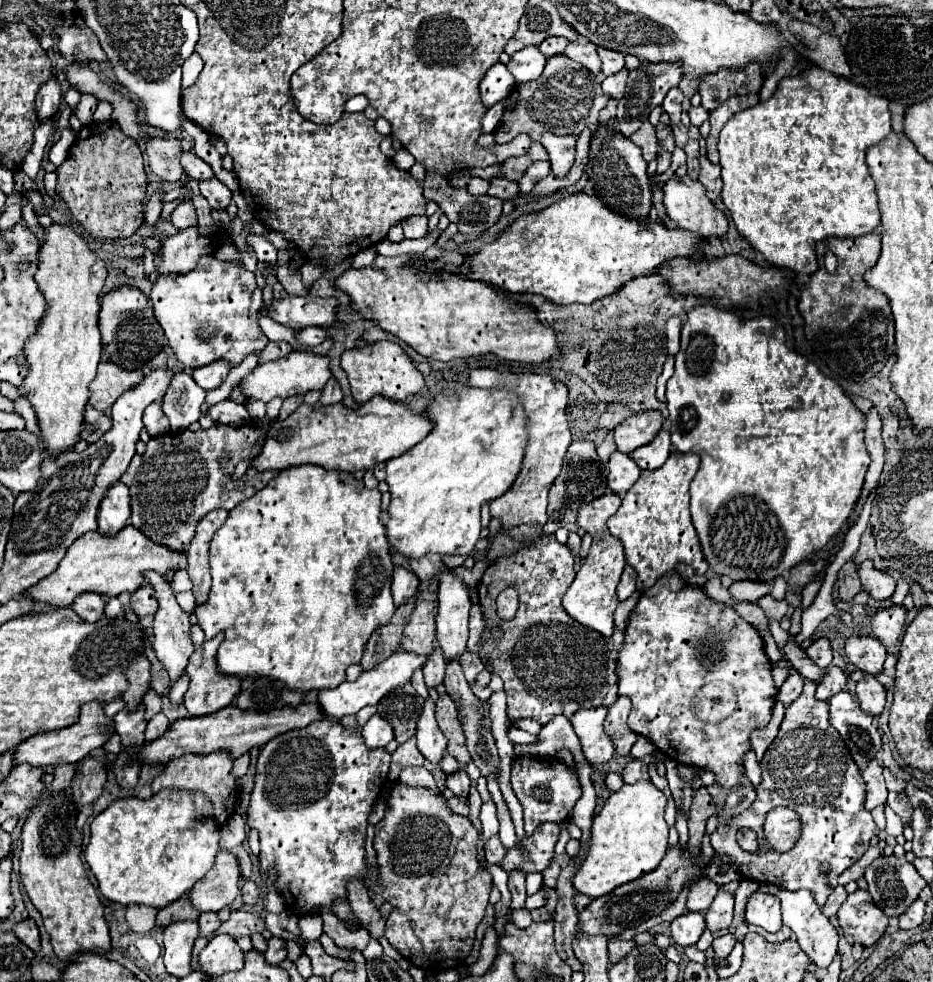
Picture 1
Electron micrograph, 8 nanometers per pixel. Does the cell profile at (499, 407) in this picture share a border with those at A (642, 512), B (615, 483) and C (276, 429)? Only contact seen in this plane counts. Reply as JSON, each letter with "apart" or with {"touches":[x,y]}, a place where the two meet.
{"A":"apart","B":"apart","C":{"touches":[418,441]}}

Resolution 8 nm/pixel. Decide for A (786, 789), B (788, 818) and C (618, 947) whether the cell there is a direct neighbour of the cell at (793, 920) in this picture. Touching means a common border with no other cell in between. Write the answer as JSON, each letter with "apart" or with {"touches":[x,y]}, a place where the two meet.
{"A":{"touches":[794,890]},"B":"apart","C":"apart"}

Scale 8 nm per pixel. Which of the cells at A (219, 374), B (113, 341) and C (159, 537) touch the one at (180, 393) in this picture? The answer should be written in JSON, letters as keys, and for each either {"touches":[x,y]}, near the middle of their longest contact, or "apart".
{"A":{"touches":[197,383]},"B":"apart","C":{"touches":[179,432]}}

